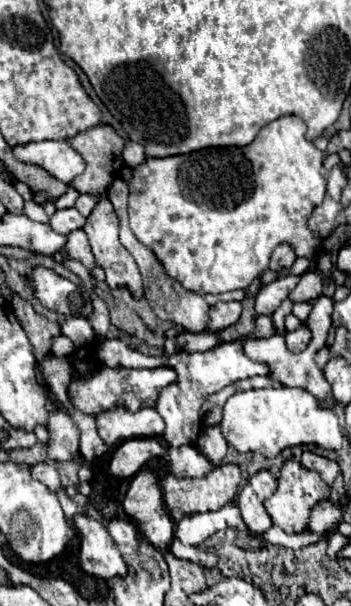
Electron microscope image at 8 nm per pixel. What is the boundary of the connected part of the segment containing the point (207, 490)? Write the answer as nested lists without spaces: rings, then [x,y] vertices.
[[[225,464],[225,466],[213,466],[213,470],[203,478],[177,478],[173,474],[167,474],[161,478],[161,492],[163,502],[171,514],[173,520],[181,520],[193,512],[211,512],[219,510],[227,502],[231,502],[241,488],[241,470],[237,464]]]

